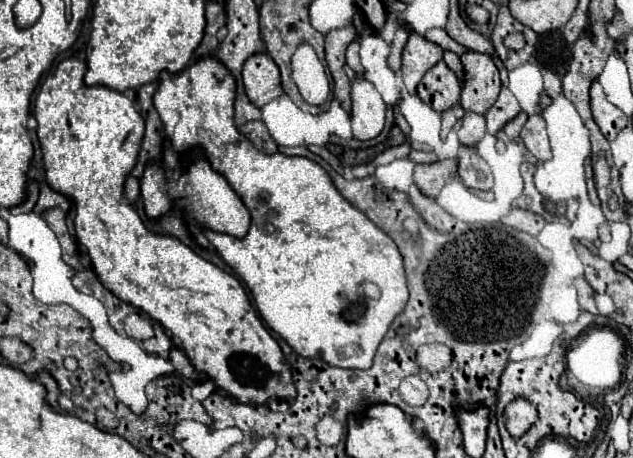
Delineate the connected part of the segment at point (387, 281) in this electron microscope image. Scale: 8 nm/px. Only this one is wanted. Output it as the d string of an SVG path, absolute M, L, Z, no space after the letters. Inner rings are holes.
M213 55L197 59L179 73L163 71L159 77L157 95L153 97L155 109L165 125L165 133L169 135L173 149L185 153L187 149L203 147L203 153L211 161L213 169L225 175L251 213L251 227L243 239L205 231L207 239L215 245L225 263L233 267L233 271L245 281L260 318L269 329L283 337L295 353L307 359L317 355L335 367L369 369L373 359L371 355L375 355L393 319L403 313L409 299L403 255L399 247L385 231L381 231L359 209L347 203L321 165L305 157L289 157L283 153L265 155L263 151L257 151L233 123L233 101L235 79ZM363 283L377 285L381 291L379 299L363 301Z

